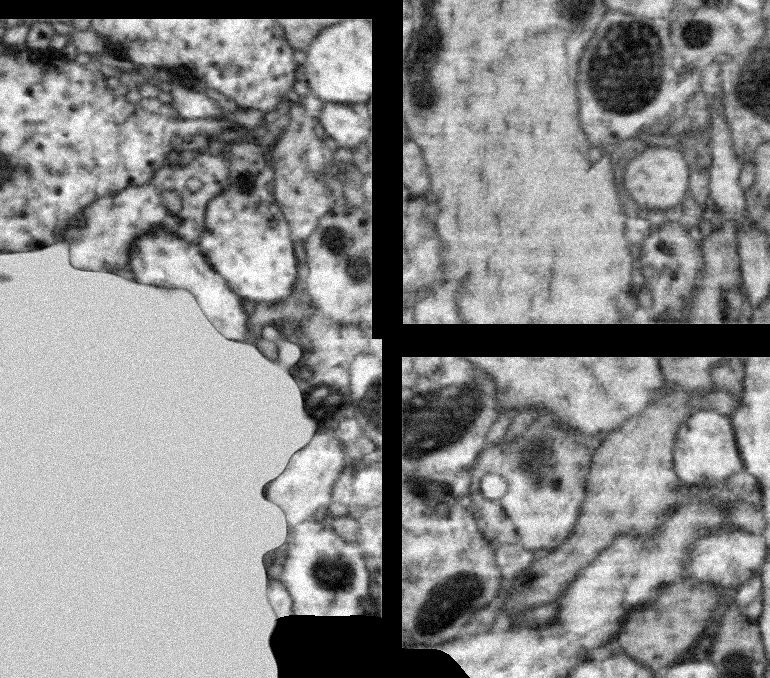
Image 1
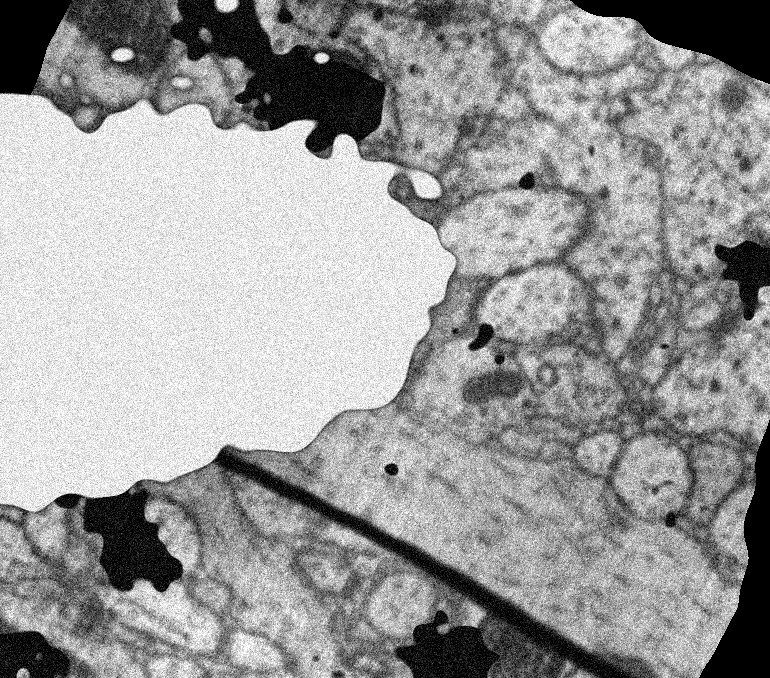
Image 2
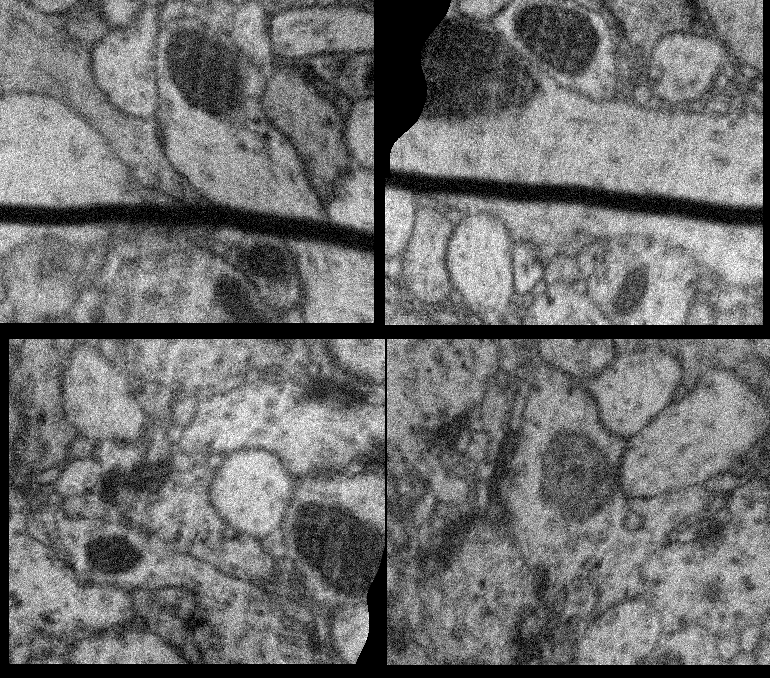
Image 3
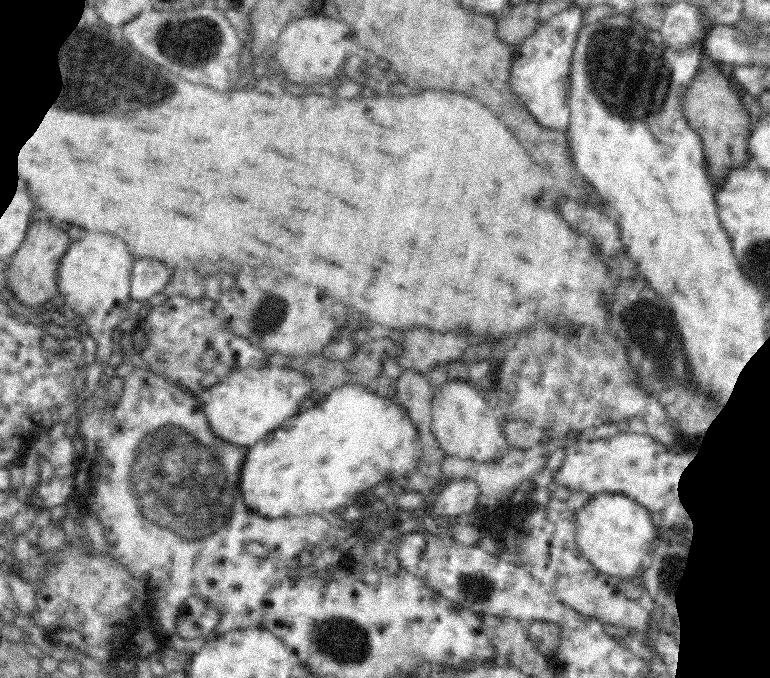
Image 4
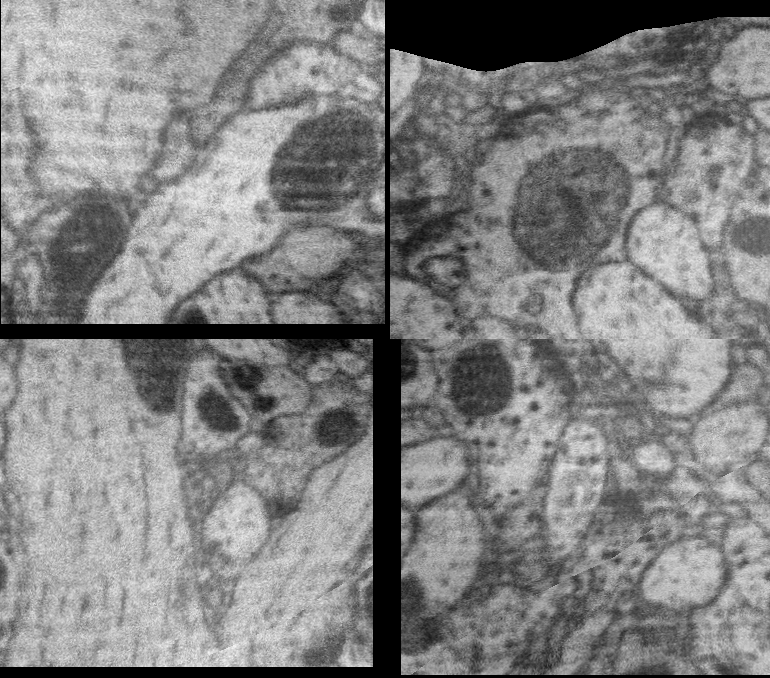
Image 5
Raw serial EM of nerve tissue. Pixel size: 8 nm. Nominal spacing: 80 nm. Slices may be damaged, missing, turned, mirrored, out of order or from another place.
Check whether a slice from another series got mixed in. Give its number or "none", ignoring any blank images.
none

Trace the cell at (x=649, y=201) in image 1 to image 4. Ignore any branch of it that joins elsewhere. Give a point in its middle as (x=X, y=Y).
(x=312, y=49)

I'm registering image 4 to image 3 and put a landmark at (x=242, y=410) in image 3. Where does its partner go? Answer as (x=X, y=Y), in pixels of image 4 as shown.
(x=610, y=460)

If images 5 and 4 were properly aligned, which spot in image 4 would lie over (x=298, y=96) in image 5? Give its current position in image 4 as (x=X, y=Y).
(x=555, y=88)

